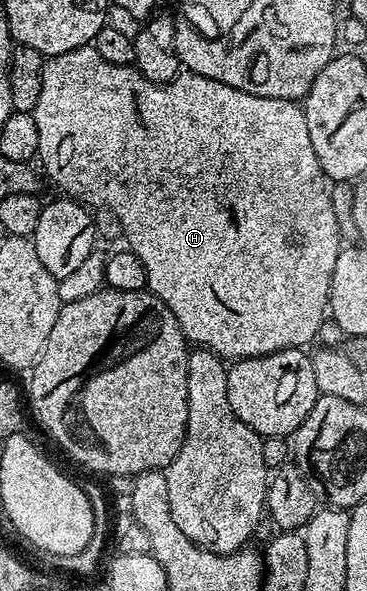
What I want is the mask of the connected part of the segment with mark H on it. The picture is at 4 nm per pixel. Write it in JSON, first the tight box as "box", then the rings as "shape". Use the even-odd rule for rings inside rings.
{"box":[34,45,338,360],"shape":[[[94,45],[73,48],[73,52],[61,52],[57,56],[47,58],[43,63],[43,79],[41,80],[41,96],[37,96],[37,104],[34,111],[35,123],[37,124],[37,140],[39,141],[38,161],[43,161],[41,170],[47,174],[60,186],[62,193],[66,197],[75,199],[76,202],[83,203],[88,208],[98,208],[104,206],[109,208],[109,212],[117,212],[117,220],[121,220],[123,238],[132,254],[136,254],[145,268],[147,277],[146,289],[152,294],[156,294],[163,303],[177,316],[177,324],[181,332],[186,336],[188,343],[204,350],[212,350],[224,360],[238,360],[241,358],[256,358],[262,354],[272,354],[278,350],[289,350],[292,348],[306,347],[306,342],[314,343],[318,328],[329,314],[329,303],[331,300],[331,281],[333,280],[333,268],[337,264],[338,252],[335,250],[335,222],[331,215],[330,201],[327,200],[326,190],[323,184],[328,176],[321,168],[317,160],[317,152],[313,152],[313,140],[309,140],[309,124],[305,124],[305,112],[298,101],[290,102],[280,98],[266,98],[265,96],[253,96],[249,92],[241,92],[237,88],[229,88],[229,84],[221,84],[217,80],[209,80],[209,76],[192,74],[190,72],[180,72],[175,79],[167,82],[164,86],[153,84],[145,80],[134,65],[122,66],[121,64],[109,64],[109,60],[101,60],[101,52],[97,52]]]}

